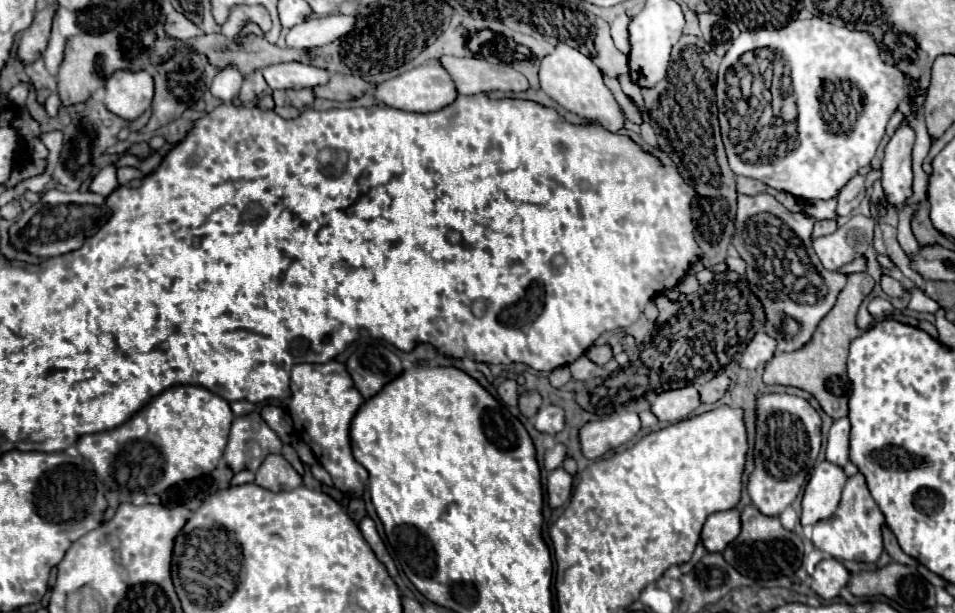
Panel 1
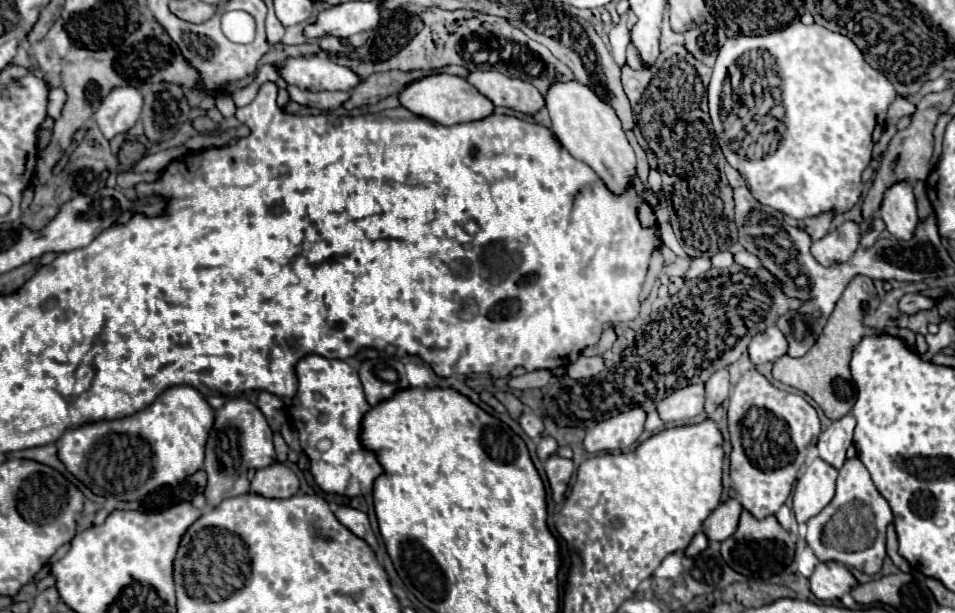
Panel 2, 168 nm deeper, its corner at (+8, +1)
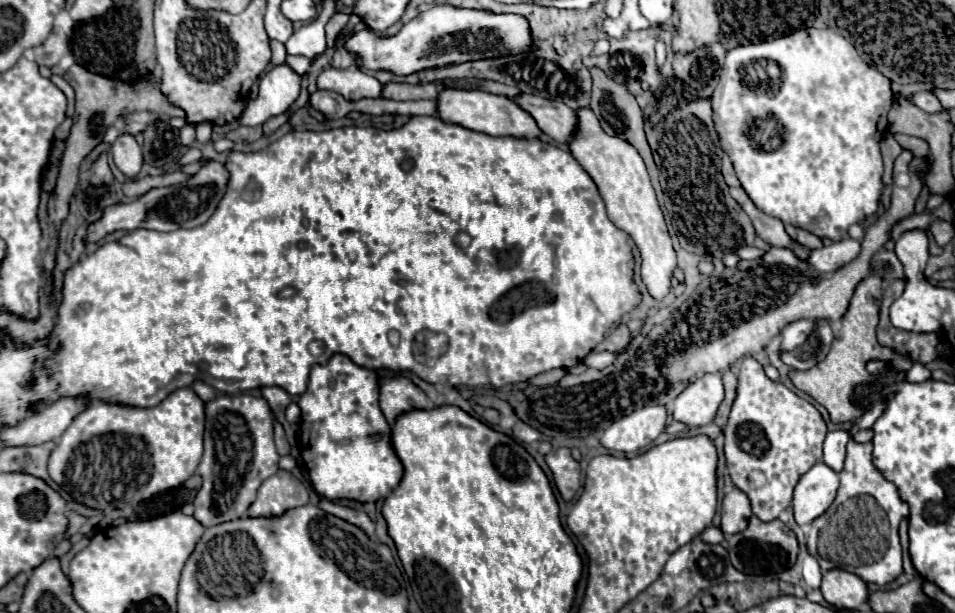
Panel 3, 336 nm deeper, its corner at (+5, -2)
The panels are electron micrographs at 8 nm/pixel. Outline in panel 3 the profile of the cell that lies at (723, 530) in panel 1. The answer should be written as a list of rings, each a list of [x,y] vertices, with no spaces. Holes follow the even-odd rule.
[[[732,489],[724,501],[722,501],[722,521],[720,521],[720,531],[724,535],[734,535],[746,529],[748,519],[750,519],[750,501],[740,489]]]

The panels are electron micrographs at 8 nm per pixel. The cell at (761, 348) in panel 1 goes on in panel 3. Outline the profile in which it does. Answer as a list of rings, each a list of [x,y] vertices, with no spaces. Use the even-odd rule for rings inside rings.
[[[802,319],[802,321],[792,321],[792,323],[788,323],[788,325],[782,329],[782,333],[780,333],[782,341],[780,341],[778,353],[788,353],[788,351],[800,347],[812,331],[814,331],[814,323],[812,323],[812,321],[804,321],[804,319]]]

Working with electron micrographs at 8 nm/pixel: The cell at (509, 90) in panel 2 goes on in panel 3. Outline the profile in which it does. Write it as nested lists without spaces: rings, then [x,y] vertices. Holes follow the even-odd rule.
[[[520,93],[512,97],[514,103],[530,113],[538,125],[538,129],[546,135],[550,135],[556,141],[568,143],[574,127],[576,127],[576,113],[566,107],[562,101],[556,99],[544,99],[530,93]]]

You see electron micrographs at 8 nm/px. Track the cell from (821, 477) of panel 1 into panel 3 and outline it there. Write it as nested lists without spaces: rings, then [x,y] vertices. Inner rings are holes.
[[[816,463],[808,473],[804,473],[794,489],[794,517],[798,525],[808,525],[820,517],[836,499],[838,473],[834,473],[826,463]]]

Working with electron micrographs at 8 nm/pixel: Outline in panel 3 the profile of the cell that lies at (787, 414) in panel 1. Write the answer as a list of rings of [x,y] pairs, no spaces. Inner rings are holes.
[[[746,357],[738,373],[736,399],[724,427],[724,437],[726,465],[732,483],[746,493],[752,513],[760,521],[774,521],[792,503],[792,493],[800,477],[822,461],[826,423],[810,401],[766,377],[762,365],[754,357]],[[752,471],[762,473],[762,485],[750,483]]]

